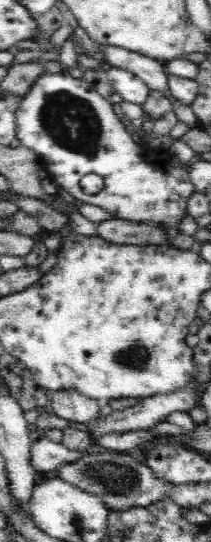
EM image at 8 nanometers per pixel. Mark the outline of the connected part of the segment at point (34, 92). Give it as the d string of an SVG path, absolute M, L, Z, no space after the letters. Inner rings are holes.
M68 74L39 76L39 79L22 96L16 109L16 139L21 146L28 147L44 161L47 161L48 177L59 185L59 189L70 193L77 204L90 203L118 219L136 223L153 223L156 227L164 225L172 232L178 231L180 219L188 214L188 197L194 193L194 184L190 182L190 164L183 167L174 161L168 152L155 152L148 146L139 147L126 132L123 122L112 108L113 103L104 99L90 83L83 79L74 79ZM88 173L103 177L103 188L97 194L86 194L80 186L80 179Z

